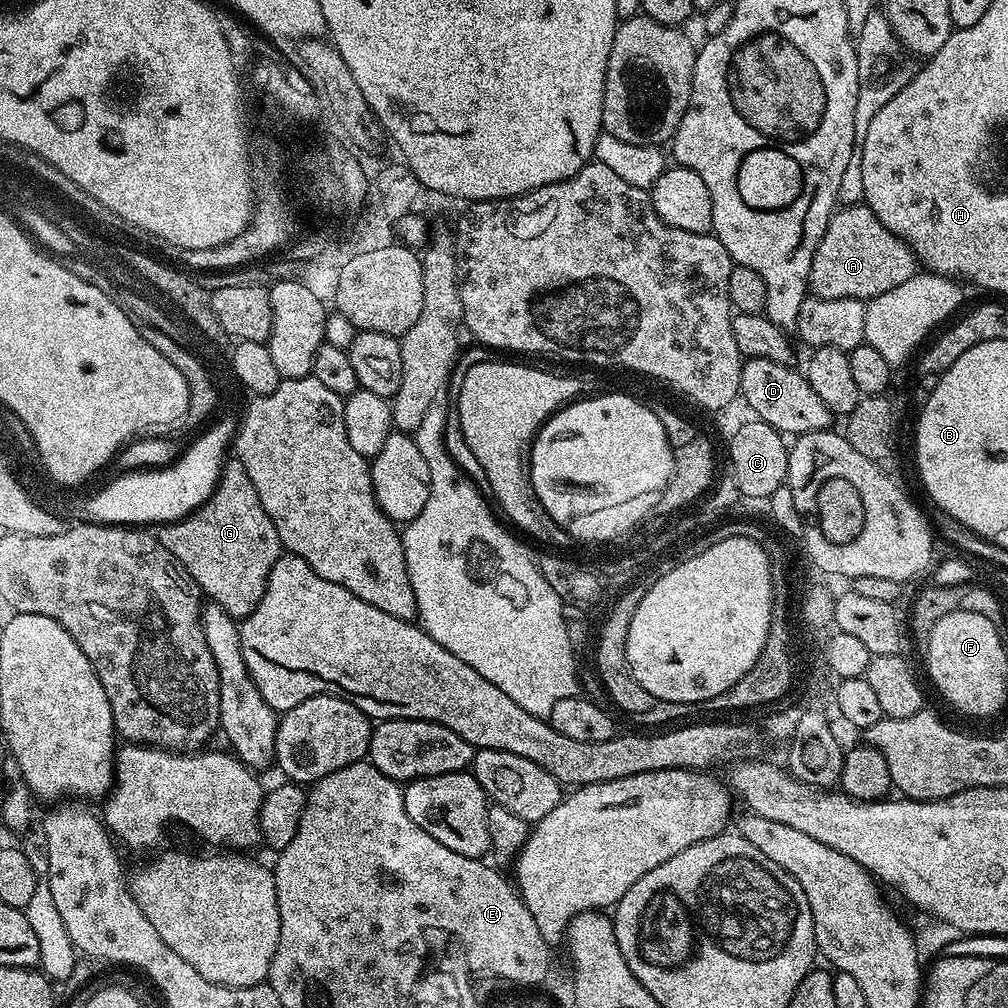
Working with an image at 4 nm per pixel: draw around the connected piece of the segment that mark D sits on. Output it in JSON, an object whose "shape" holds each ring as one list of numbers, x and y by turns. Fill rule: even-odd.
{"shape":[[750,357,743,361,741,370,740,370,740,396,742,400,745,400,748,403,748,408,753,417,757,420,765,420,770,426,774,426,782,434,789,434,793,437,802,436,806,432,822,432,833,427,832,420,834,421,834,413,826,406,826,402,822,402,822,398,818,398,818,394,814,394,814,386,810,386,807,375,803,371,795,372,795,367,789,366,787,364,779,364,778,362,771,361,770,358,766,357]]}

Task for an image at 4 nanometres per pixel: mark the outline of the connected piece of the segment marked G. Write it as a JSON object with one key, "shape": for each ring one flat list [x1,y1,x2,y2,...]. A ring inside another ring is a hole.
{"shape":[[235,458,225,459,220,478,208,499,187,516,159,525,162,546,183,568,188,579,211,603,222,606,239,622,245,620,262,602,274,562,282,554,282,545,270,514,258,502,258,490,250,482,250,474]]}

